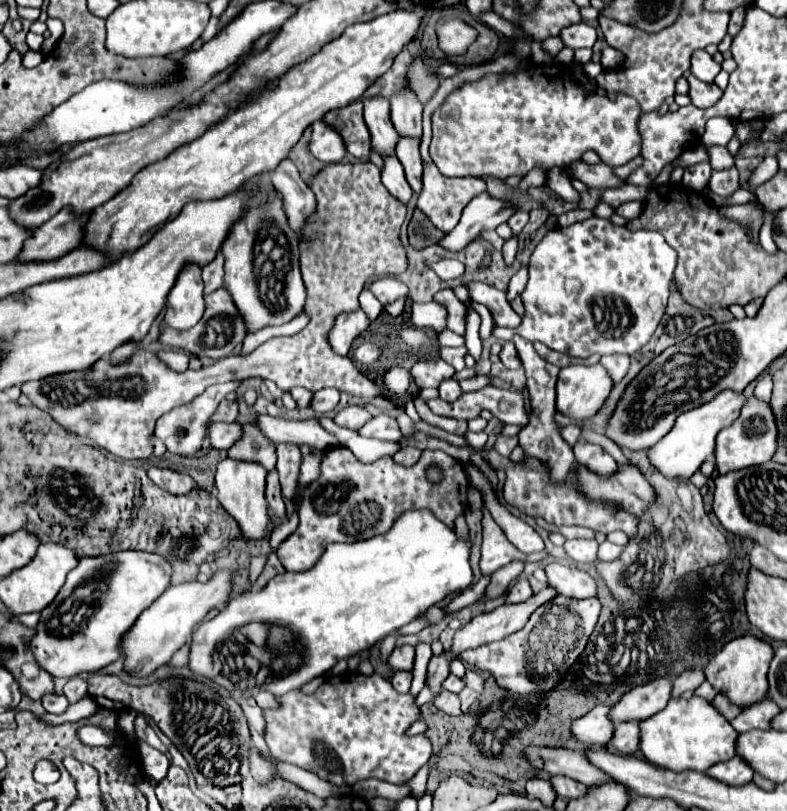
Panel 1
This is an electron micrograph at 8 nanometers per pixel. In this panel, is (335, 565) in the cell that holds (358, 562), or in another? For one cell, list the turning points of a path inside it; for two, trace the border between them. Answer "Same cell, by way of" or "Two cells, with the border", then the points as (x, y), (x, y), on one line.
Same cell, by way of (346, 557)

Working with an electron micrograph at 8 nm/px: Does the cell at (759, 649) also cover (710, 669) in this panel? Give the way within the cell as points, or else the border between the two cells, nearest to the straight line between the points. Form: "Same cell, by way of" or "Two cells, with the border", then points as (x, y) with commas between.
Same cell, by way of (717, 666)

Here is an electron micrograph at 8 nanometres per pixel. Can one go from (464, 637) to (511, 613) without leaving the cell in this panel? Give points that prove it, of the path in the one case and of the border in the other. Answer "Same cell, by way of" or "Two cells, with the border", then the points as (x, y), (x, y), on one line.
Same cell, by way of (488, 622)

